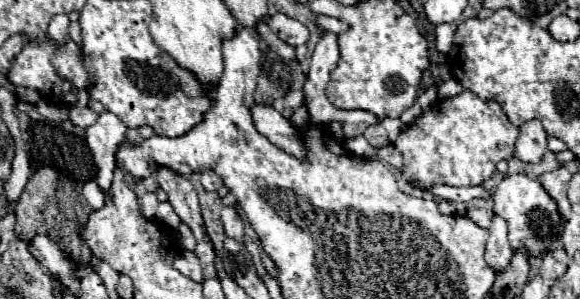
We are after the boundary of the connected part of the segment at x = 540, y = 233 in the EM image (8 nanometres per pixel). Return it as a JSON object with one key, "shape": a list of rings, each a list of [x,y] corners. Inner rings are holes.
{"shape":[[[507,175],[493,193],[493,211],[503,217],[509,225],[509,243],[513,249],[525,247],[531,255],[543,255],[547,253],[551,239],[557,237],[561,229],[559,211],[555,201],[549,197],[549,193],[543,189],[543,185],[537,179],[531,179],[527,175]]]}

